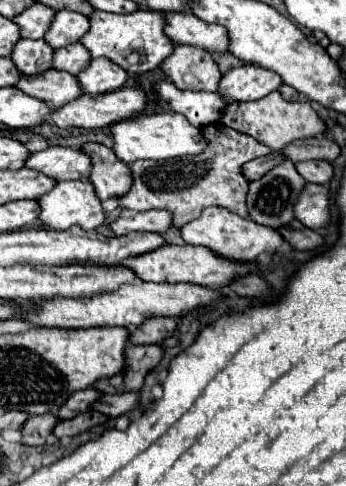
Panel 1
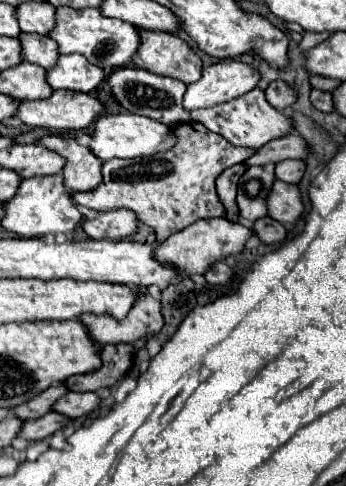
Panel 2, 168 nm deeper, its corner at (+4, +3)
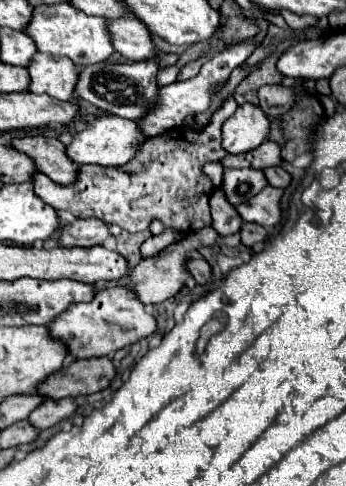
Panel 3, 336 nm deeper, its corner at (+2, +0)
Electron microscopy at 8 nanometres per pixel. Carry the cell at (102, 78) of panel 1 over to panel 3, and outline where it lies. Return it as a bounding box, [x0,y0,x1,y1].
[27,53,79,101]

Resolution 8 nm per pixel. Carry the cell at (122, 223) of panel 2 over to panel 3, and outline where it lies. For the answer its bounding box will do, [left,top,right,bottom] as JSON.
[59,219,109,247]

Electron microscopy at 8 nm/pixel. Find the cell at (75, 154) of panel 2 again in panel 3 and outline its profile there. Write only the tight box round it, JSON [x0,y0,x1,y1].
[11,137,77,183]

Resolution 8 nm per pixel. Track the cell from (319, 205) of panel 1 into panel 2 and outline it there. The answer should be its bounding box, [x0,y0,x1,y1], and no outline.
[269,180,305,224]

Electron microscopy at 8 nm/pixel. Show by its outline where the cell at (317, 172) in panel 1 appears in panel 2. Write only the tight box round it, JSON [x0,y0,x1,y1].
[275,160,307,184]

